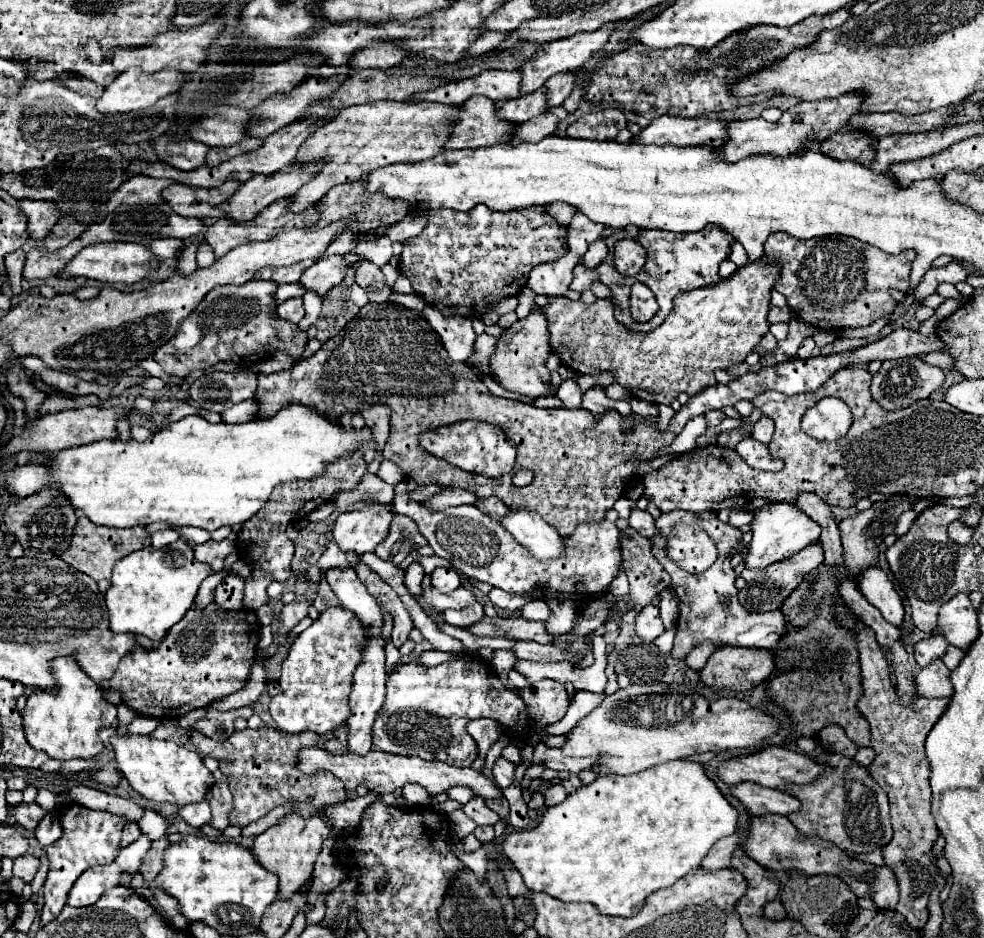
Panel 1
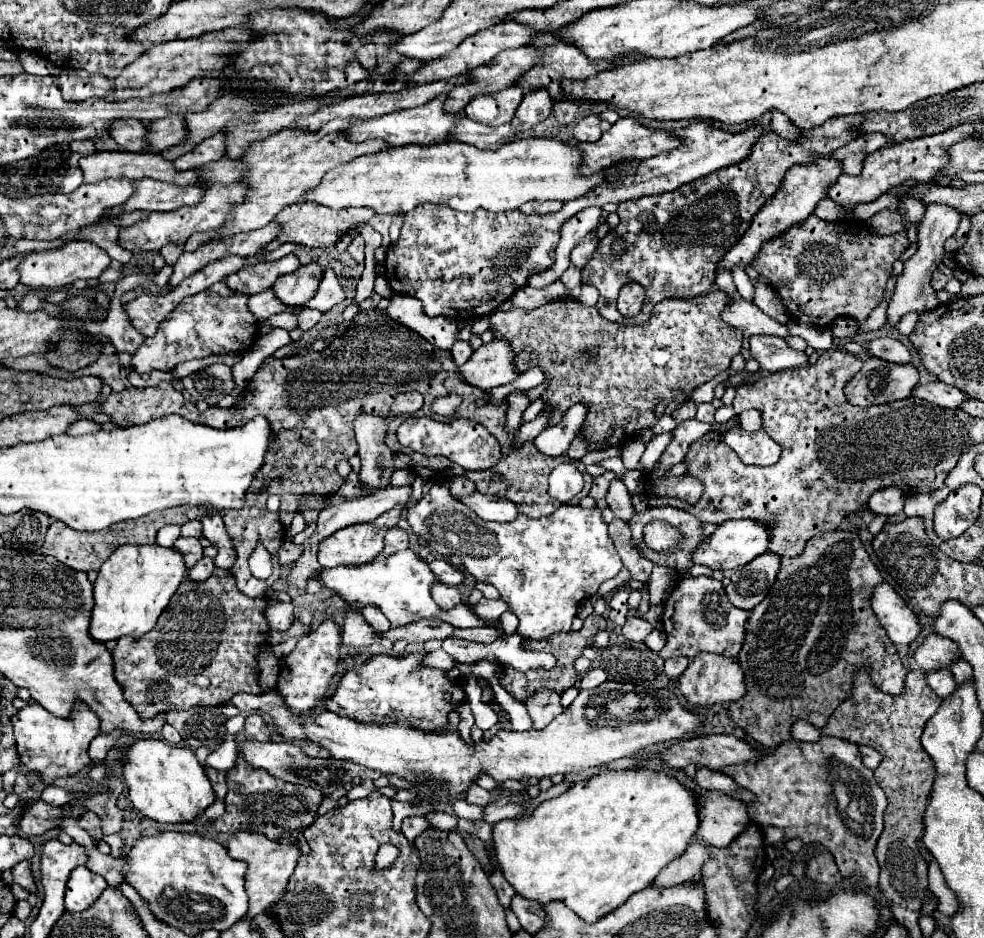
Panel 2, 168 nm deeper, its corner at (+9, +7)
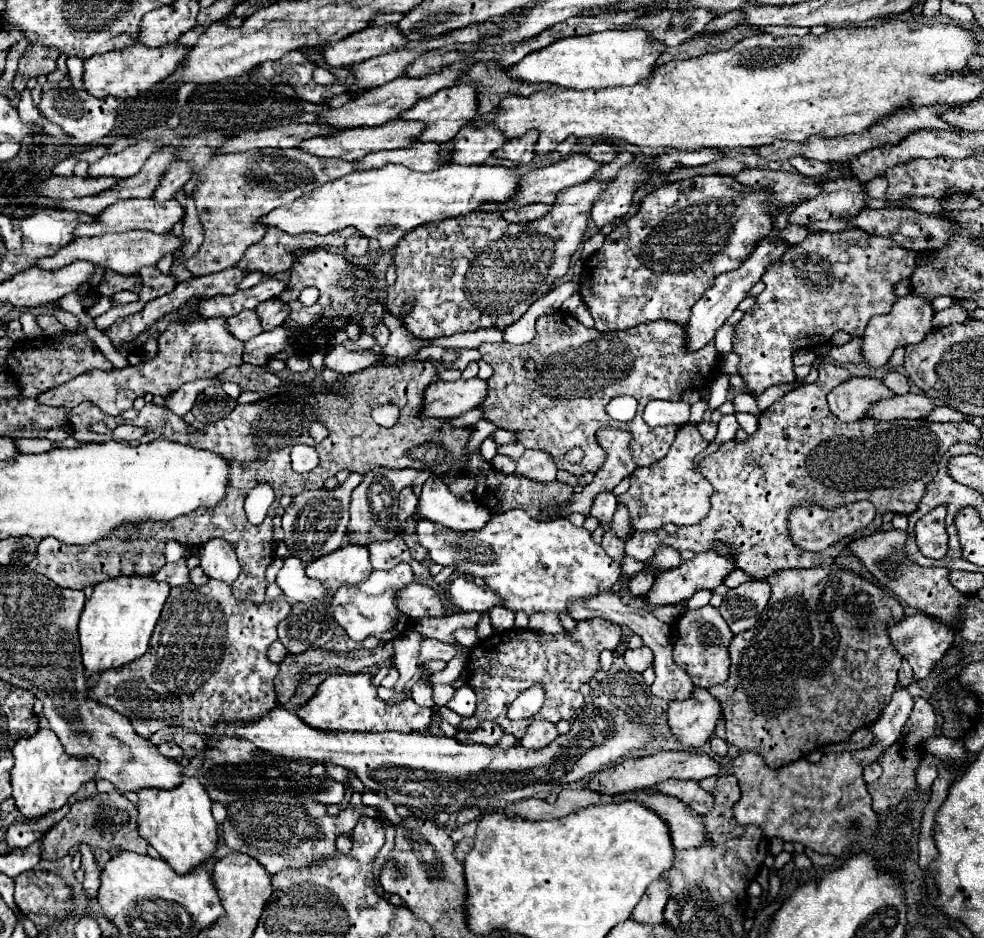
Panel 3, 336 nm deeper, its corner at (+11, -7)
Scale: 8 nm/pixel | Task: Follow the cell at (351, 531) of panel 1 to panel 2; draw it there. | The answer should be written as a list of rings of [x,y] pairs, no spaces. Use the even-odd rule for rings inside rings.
[[[398,505],[396,509],[384,513],[374,523],[360,523],[340,529],[338,533],[330,535],[322,541],[318,549],[318,563],[324,567],[336,565],[360,565],[370,563],[376,559],[384,549],[384,533],[388,527],[394,527],[402,515],[404,507]]]

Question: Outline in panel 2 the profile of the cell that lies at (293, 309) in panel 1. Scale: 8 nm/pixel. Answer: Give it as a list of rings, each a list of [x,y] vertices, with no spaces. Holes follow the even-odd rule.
[[[268,289],[266,293],[256,293],[254,297],[248,299],[248,309],[250,313],[258,319],[258,321],[264,321],[268,319],[270,315],[276,315],[284,309],[286,305],[282,305],[276,297],[274,297],[274,291]]]

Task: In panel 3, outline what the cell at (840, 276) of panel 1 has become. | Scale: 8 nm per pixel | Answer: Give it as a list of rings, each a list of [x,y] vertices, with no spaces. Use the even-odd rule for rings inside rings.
[[[846,229],[846,231],[840,231],[840,233],[828,233],[828,231],[816,231],[816,233],[810,233],[802,243],[798,245],[790,245],[790,249],[780,257],[780,261],[772,263],[768,267],[768,271],[762,275],[762,283],[766,285],[764,291],[756,297],[756,307],[750,309],[742,321],[736,325],[736,339],[734,339],[734,351],[742,357],[740,361],[740,367],[738,367],[738,373],[742,375],[742,379],[746,381],[746,387],[752,391],[752,393],[762,393],[766,387],[770,385],[776,385],[776,383],[792,383],[796,381],[796,373],[794,373],[793,354],[798,349],[816,349],[824,343],[830,341],[830,337],[836,333],[836,331],[846,331],[850,333],[852,337],[862,337],[864,335],[864,329],[870,321],[870,317],[874,315],[884,315],[892,309],[892,303],[896,301],[896,295],[892,293],[892,285],[898,283],[900,279],[904,277],[910,277],[916,269],[916,253],[912,253],[910,249],[904,249],[900,247],[894,239],[884,239],[884,237],[876,237],[876,235],[868,235],[866,231],[860,231],[860,229]]]

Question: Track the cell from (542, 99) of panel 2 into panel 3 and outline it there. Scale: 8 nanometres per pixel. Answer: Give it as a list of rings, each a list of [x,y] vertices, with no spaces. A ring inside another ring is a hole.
[[[528,131],[528,135],[510,139],[504,147],[500,147],[494,155],[504,157],[516,163],[530,163],[534,159],[534,147],[536,147],[536,131]]]

